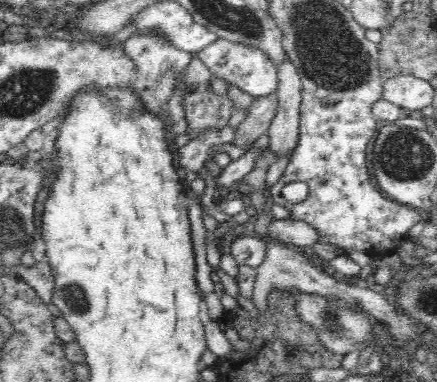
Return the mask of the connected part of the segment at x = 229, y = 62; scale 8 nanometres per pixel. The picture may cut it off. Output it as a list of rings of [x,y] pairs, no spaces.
[[[218,37],[217,41],[213,41],[198,53],[198,58],[209,68],[215,78],[225,79],[227,83],[235,85],[243,93],[249,93],[251,97],[267,97],[271,93],[276,93],[279,87],[277,67],[267,54],[256,47]]]

